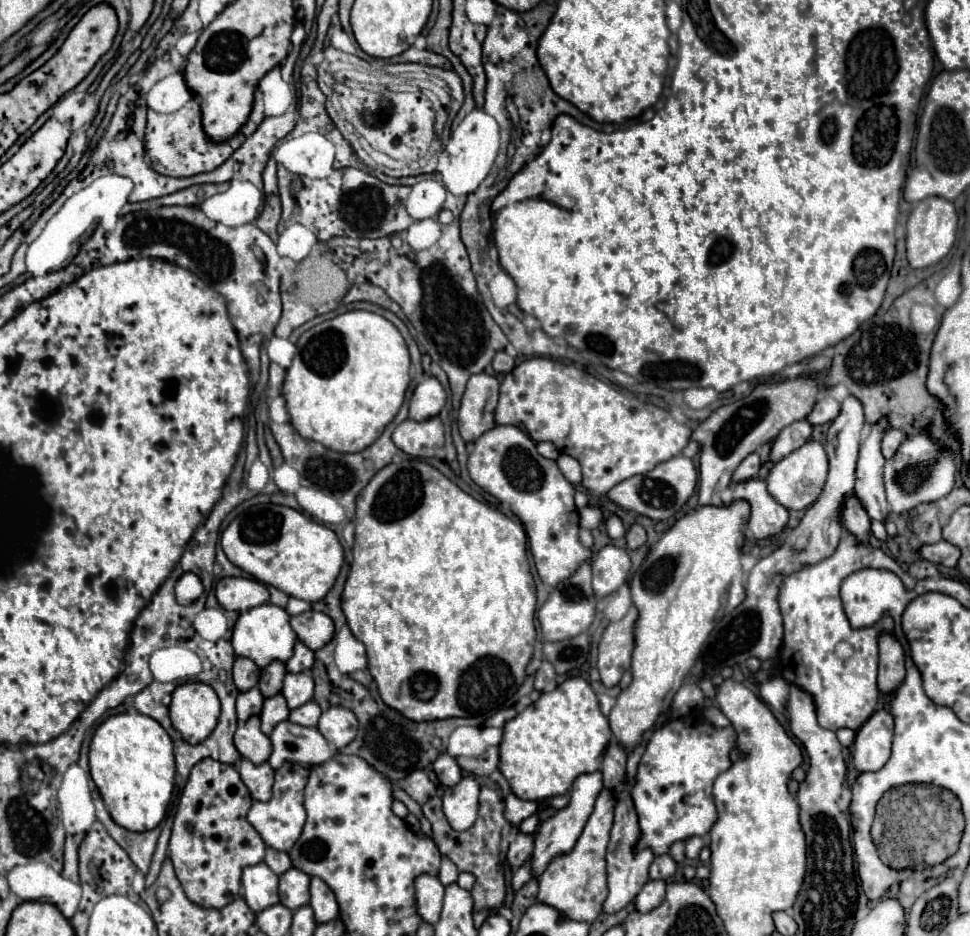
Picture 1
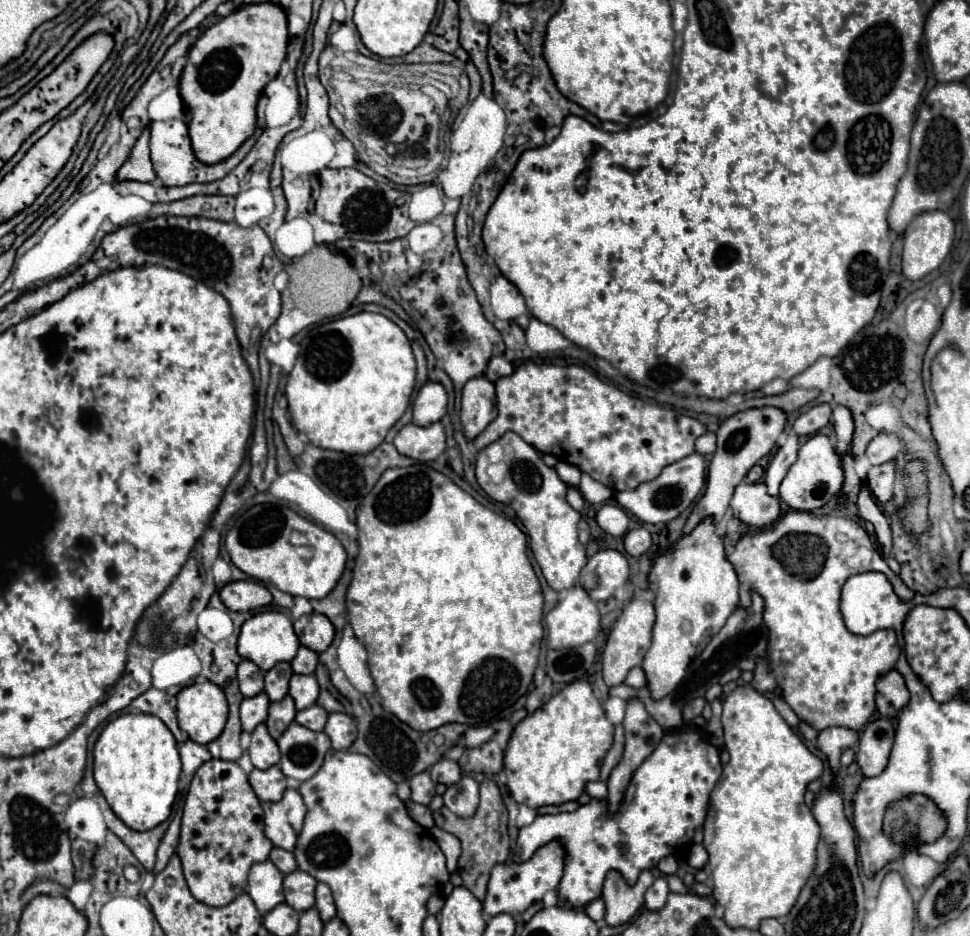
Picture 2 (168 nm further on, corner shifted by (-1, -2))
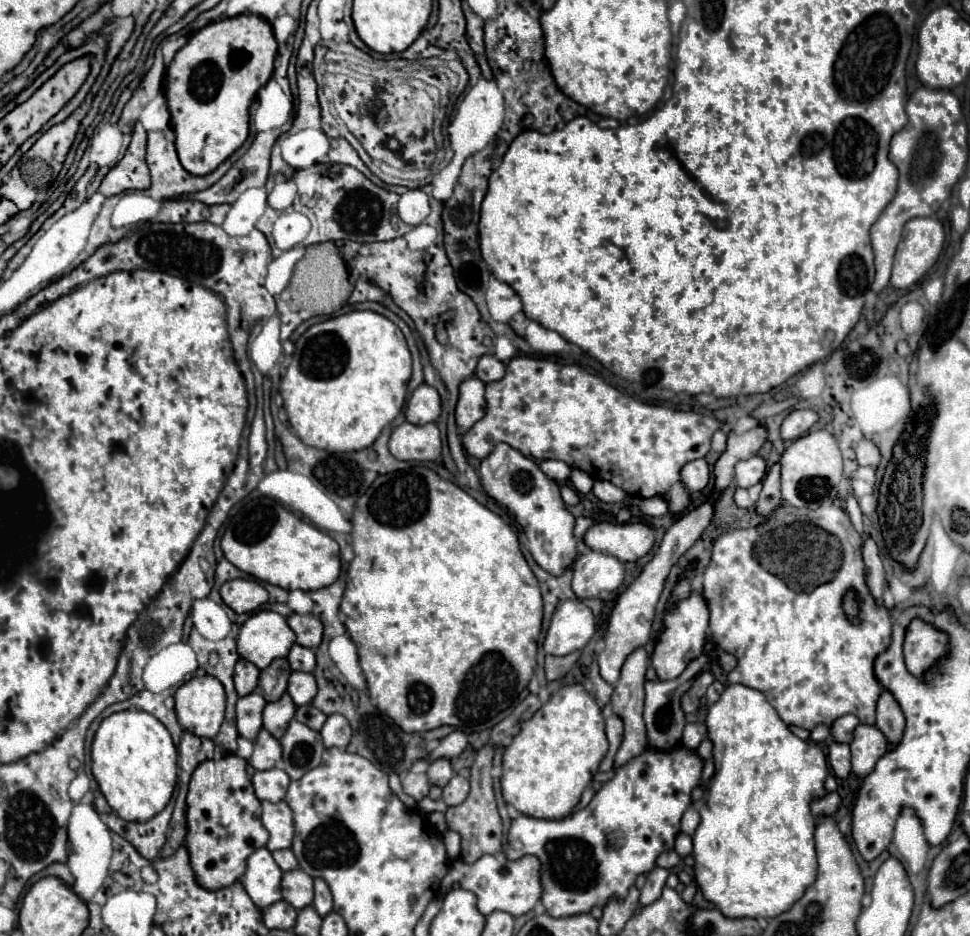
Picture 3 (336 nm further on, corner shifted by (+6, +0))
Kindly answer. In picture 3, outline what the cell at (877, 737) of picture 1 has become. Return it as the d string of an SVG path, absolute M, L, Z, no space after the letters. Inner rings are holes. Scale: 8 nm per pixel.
M858 725L850 741L852 749L852 771L860 777L866 777L876 761L888 751L886 737L872 725Z

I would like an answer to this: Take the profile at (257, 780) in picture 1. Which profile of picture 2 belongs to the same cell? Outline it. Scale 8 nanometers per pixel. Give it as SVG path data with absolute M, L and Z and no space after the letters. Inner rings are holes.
M277 765L265 771L253 769L249 773L249 783L261 801L279 801L283 797L283 791L287 789L287 779Z

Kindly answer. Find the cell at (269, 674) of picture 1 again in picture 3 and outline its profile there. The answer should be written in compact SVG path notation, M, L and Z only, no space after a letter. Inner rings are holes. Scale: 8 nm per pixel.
M274 659L272 665L262 671L262 683L260 683L262 697L266 697L266 701L278 701L286 691L290 673L292 669L286 659Z

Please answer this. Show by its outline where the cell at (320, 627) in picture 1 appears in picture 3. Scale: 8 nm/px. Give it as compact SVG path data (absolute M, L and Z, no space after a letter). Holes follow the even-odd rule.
M292 613L288 617L290 629L296 633L296 643L308 649L316 649L322 641L322 623L314 615L298 615Z

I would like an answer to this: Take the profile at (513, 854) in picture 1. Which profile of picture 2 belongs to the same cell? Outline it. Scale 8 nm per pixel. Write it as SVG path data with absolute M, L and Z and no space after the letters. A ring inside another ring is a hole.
M681 727L681 731L665 733L655 751L635 771L615 813L607 811L607 801L591 799L573 813L537 815L531 825L519 829L515 853L519 861L529 861L541 845L559 839L569 859L569 869L561 879L559 905L583 909L589 901L601 897L609 869L617 869L633 885L643 869L657 867L663 857L691 843L695 829L703 827L709 795L721 771L719 749L699 729Z

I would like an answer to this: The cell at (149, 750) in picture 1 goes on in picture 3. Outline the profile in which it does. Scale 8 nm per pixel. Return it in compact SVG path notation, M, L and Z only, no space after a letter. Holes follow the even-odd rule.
M126 709L106 717L92 743L92 775L108 805L126 821L148 821L170 801L176 785L178 753L168 729L150 713Z

